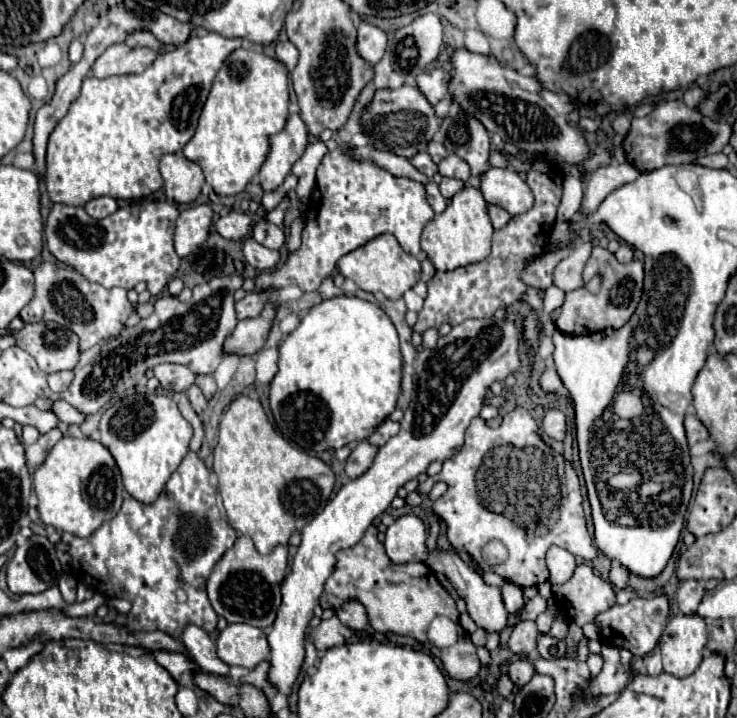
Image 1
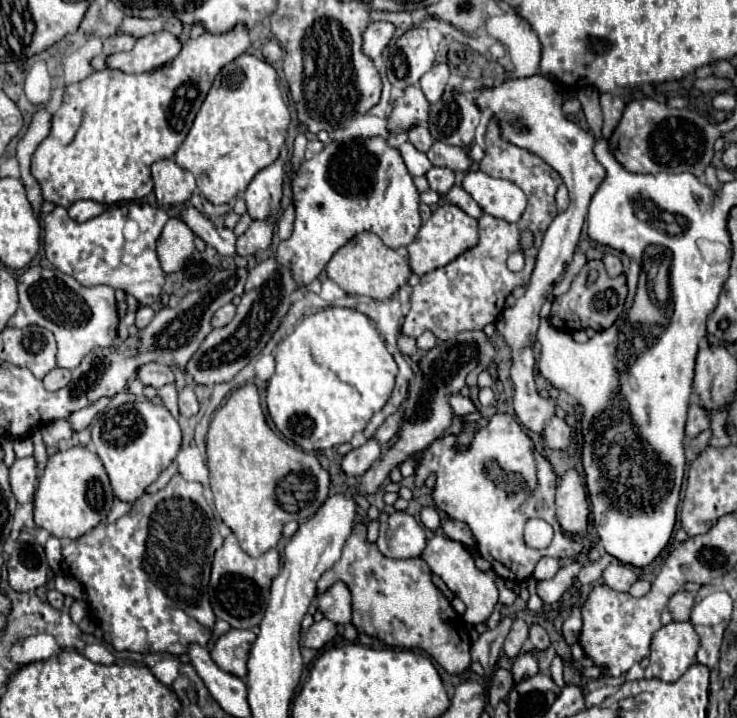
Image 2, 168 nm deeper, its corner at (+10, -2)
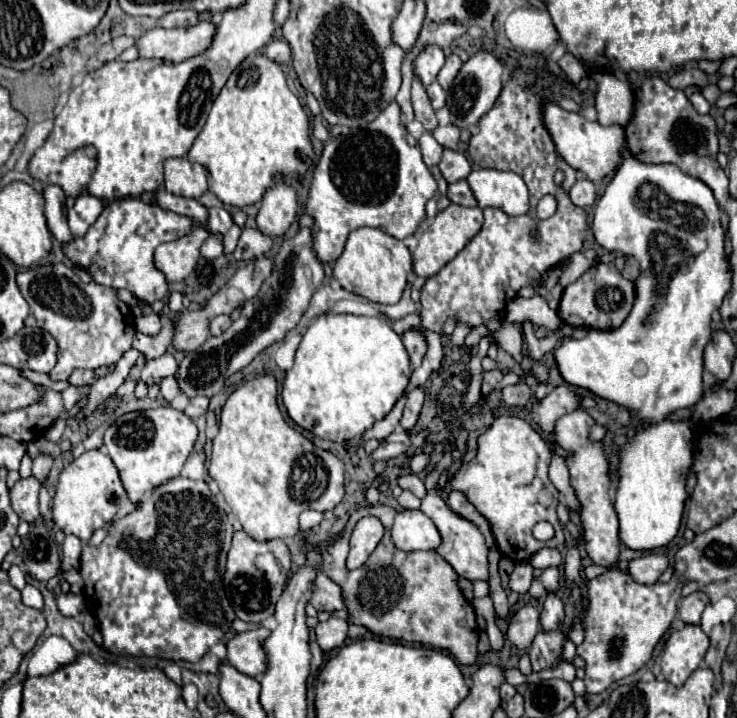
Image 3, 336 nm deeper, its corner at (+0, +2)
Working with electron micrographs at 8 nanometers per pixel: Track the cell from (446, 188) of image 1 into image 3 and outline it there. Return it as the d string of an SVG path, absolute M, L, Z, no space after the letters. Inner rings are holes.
M444 150L442 154L442 160L440 160L440 172L442 176L446 178L446 182L458 182L458 180L464 180L470 172L472 172L472 166L468 162L468 158L458 152L458 150Z

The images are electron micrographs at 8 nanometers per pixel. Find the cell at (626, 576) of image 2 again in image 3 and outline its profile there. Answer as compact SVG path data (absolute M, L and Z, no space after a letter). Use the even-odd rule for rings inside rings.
M644 554L642 558L636 558L630 562L628 570L630 576L640 584L654 584L658 582L660 574L668 568L668 558L662 554Z

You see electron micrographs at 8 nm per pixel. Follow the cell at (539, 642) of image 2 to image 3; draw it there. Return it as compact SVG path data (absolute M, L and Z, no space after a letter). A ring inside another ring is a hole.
M548 594L542 614L540 614L540 622L542 622L542 630L556 630L560 628L564 620L564 604L556 594Z

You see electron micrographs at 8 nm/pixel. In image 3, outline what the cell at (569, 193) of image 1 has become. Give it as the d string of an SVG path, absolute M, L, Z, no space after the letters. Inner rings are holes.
M582 176L568 194L576 206L592 206L596 200L596 184Z

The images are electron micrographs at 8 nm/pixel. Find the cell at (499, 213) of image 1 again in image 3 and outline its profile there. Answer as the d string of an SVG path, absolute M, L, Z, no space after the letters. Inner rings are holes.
M458 180L458 182L452 182L452 184L448 184L446 196L450 198L450 202L454 202L454 204L460 204L460 206L476 206L476 204L478 204L466 180Z

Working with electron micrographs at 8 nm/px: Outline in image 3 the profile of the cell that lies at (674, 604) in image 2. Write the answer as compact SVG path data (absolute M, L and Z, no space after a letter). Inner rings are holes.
M692 592L690 596L682 598L680 602L680 610L678 610L678 616L682 622L686 624L700 624L700 616L708 604L708 596L704 592Z

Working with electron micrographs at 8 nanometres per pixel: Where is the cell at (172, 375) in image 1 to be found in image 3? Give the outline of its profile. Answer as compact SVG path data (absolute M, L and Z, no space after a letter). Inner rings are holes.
M166 352L166 354L162 354L162 356L152 358L152 360L146 362L140 380L142 380L144 384L148 384L148 386L152 386L152 384L160 384L162 378L166 378L166 376L174 376L176 370L178 370L178 364L176 364L174 356Z

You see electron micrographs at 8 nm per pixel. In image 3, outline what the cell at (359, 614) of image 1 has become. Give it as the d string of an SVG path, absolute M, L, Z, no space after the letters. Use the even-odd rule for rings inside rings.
M322 570L316 572L314 592L312 592L310 604L316 610L328 610L328 612L334 612L334 610L342 610L344 608L340 586L336 582L332 582Z

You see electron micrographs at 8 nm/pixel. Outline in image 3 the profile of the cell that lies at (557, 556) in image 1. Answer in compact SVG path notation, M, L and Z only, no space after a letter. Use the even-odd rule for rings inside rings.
M542 548L542 550L538 550L536 554L532 554L532 556L528 558L528 562L530 562L534 568L544 570L544 568L548 568L548 566L562 566L562 556L560 556L560 552L558 552L556 548Z

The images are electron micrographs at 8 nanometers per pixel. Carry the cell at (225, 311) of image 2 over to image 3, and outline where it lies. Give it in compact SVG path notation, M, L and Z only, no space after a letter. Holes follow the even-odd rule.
M216 316L216 318L210 322L210 334L212 334L212 336L220 336L230 324L232 324L230 316Z

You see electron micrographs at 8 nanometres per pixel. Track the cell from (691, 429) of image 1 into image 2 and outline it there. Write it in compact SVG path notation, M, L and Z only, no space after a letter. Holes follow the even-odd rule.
M690 404L688 408L688 420L686 420L686 436L694 438L700 432L710 428L710 416L706 410L702 410L698 404Z

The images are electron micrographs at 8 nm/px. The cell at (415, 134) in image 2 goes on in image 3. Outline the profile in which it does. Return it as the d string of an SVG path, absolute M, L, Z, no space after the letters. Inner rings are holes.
M418 76L412 80L412 106L416 112L416 120L420 120L428 132L434 132L434 128L438 126L438 120L436 120L436 114L430 106L426 88Z

